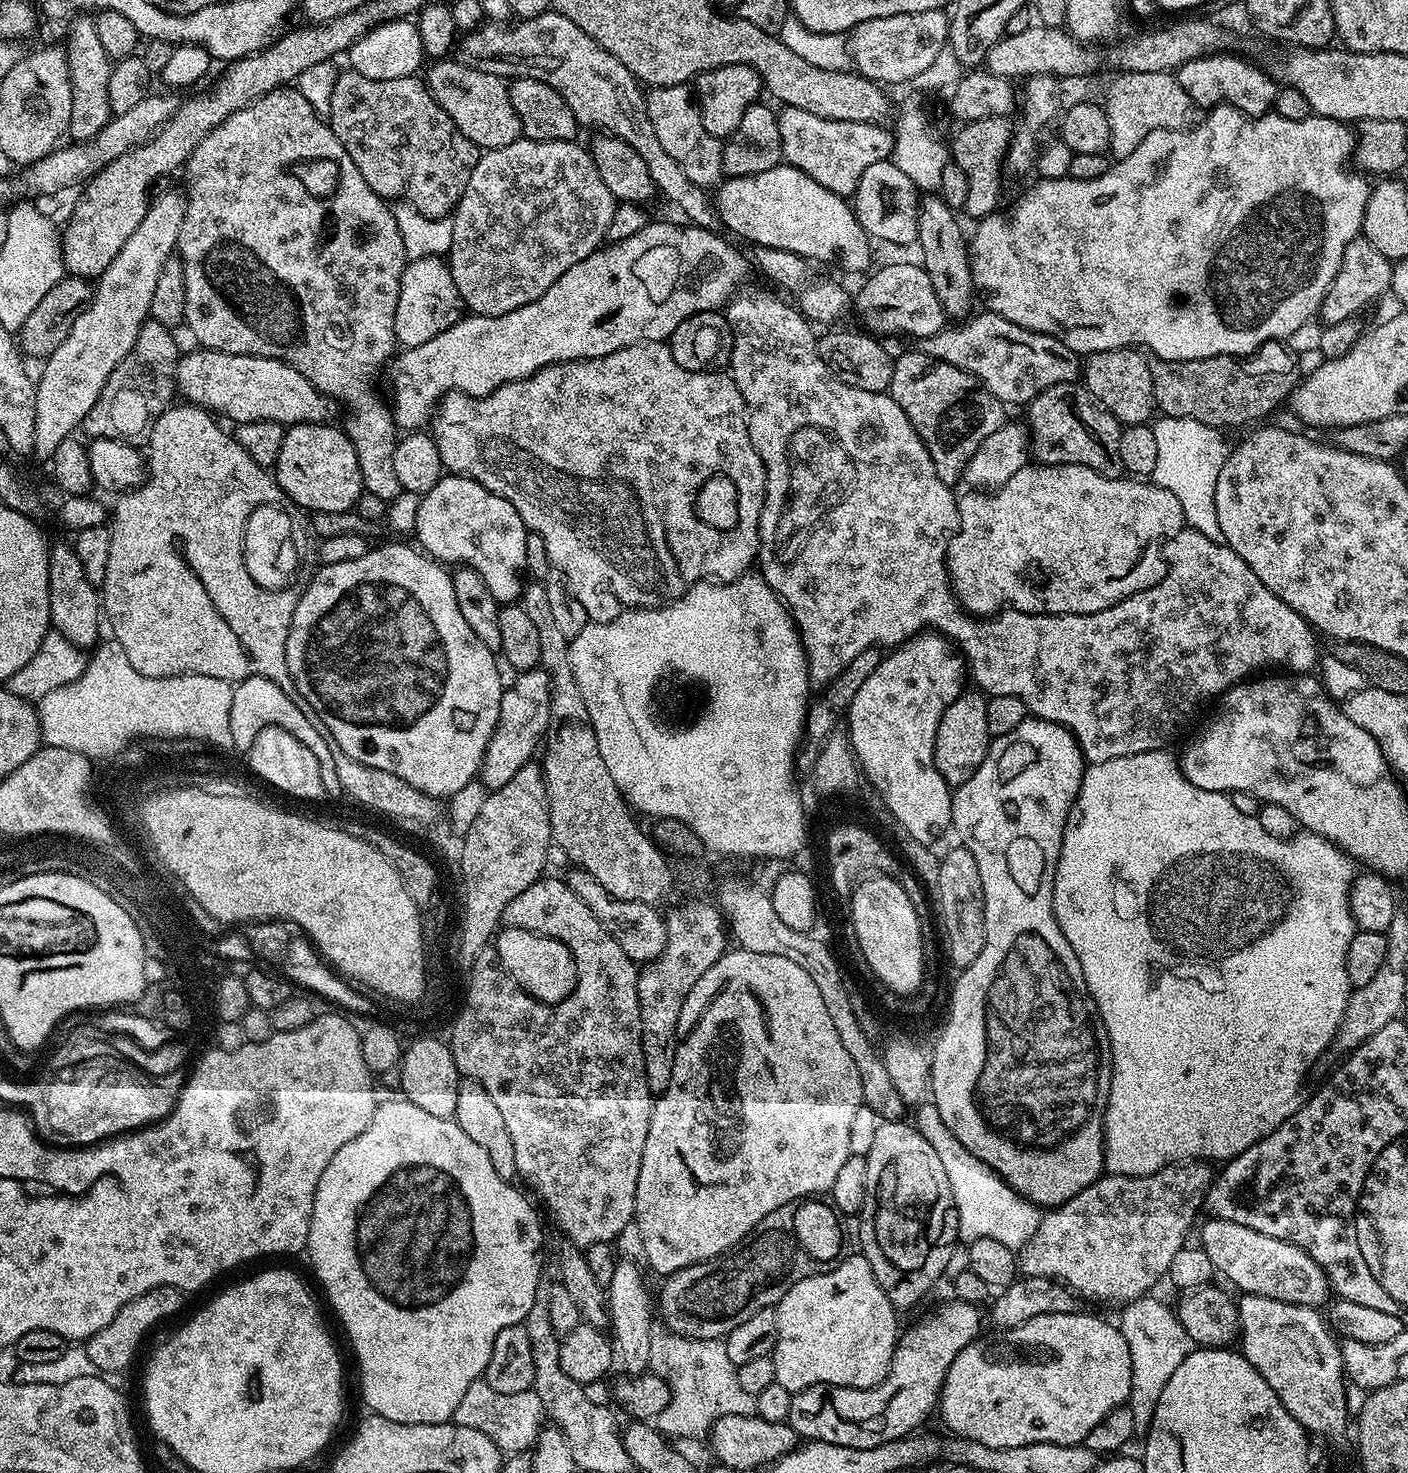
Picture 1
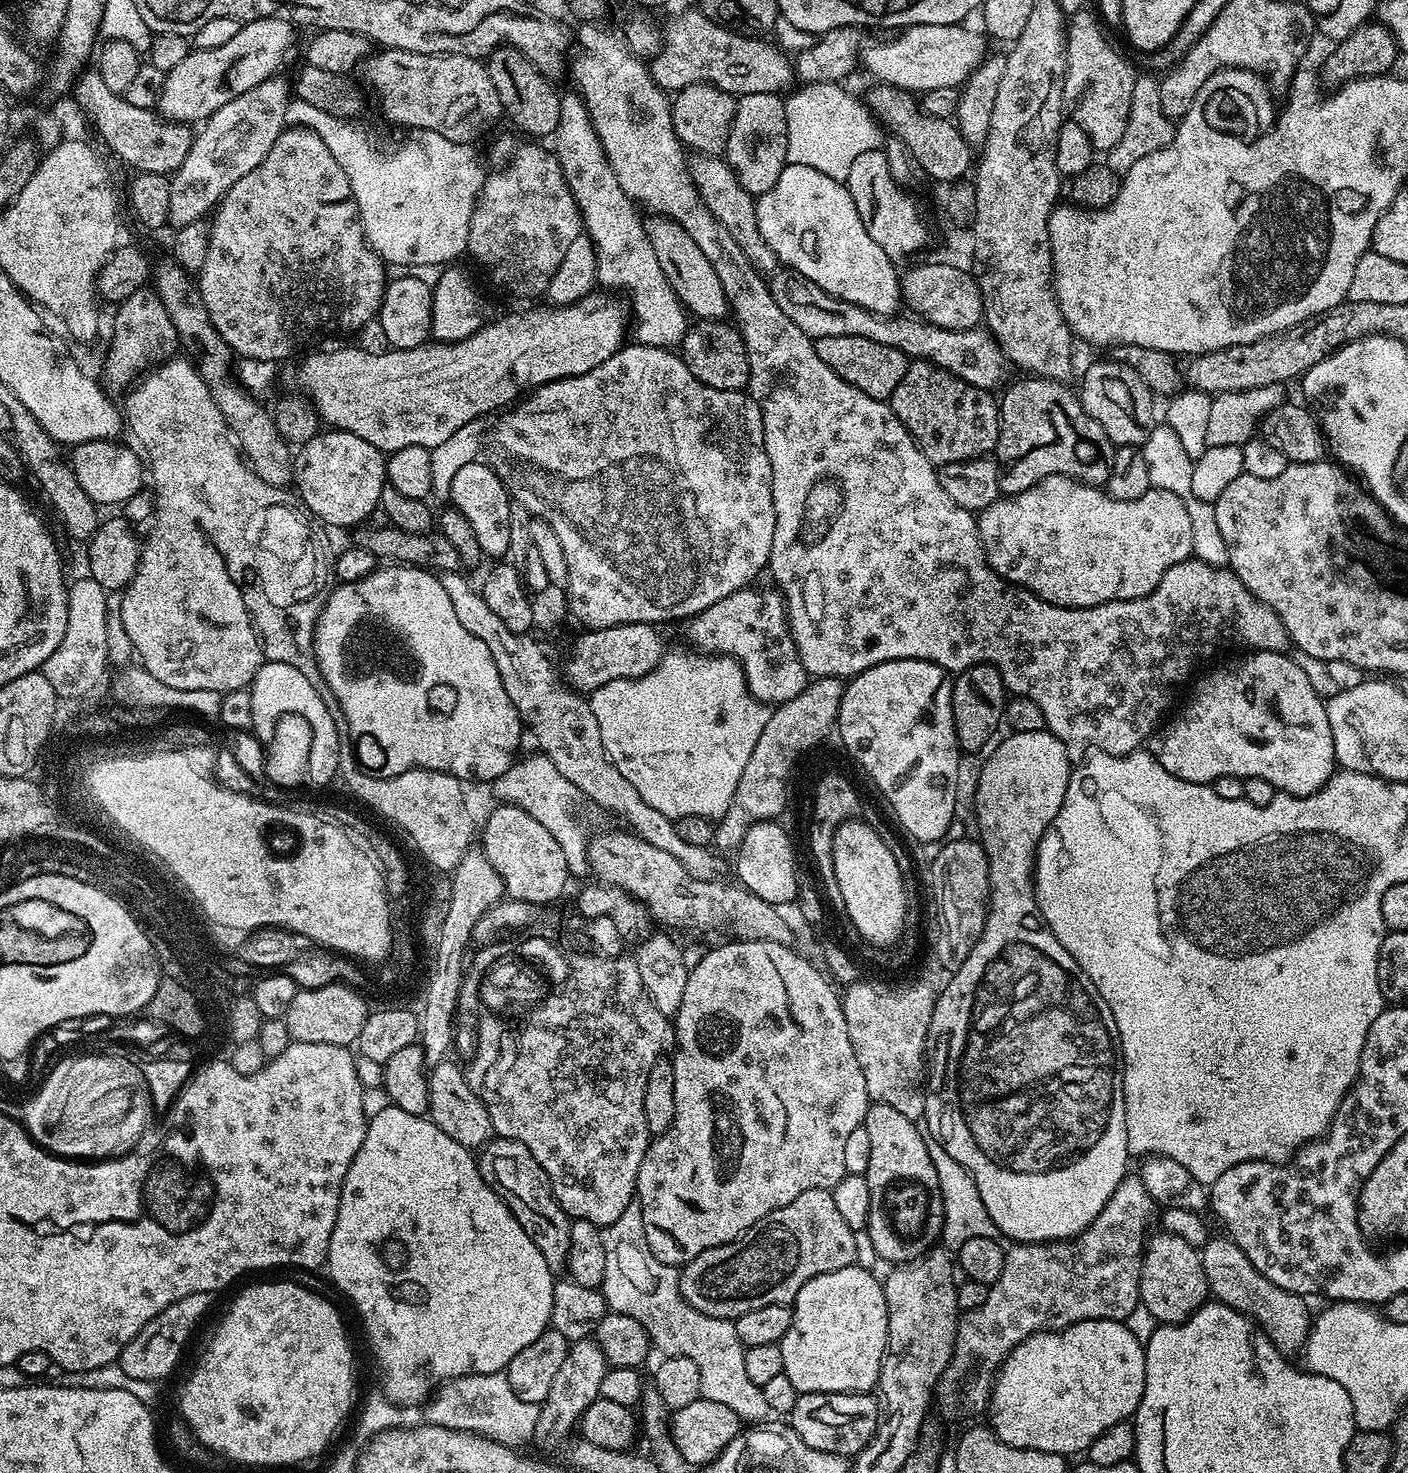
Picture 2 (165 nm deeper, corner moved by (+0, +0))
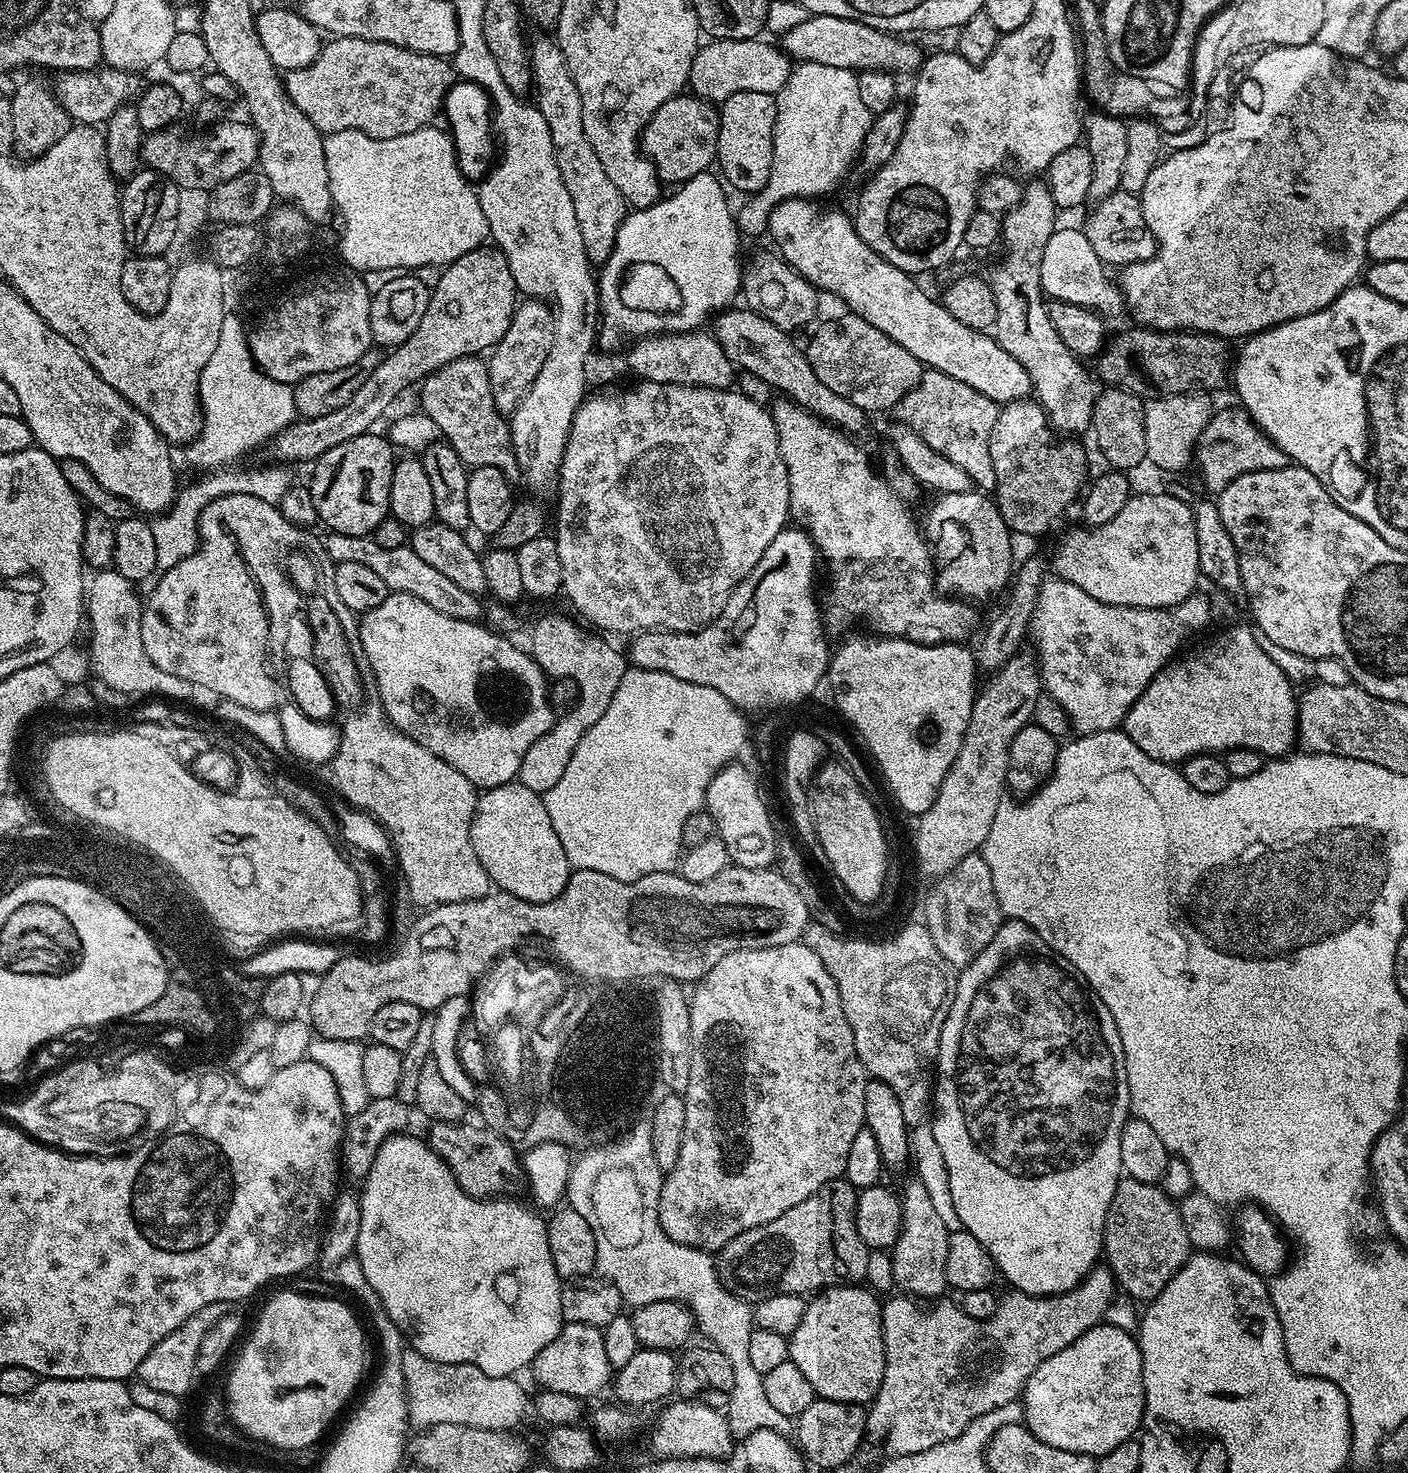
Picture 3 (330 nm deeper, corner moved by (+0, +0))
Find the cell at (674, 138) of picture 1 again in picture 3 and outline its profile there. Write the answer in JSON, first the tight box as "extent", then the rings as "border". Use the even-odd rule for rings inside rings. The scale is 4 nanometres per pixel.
{"extent":[742,252,817,334],"border":[[[760,252],[752,261],[747,261],[746,271],[742,276],[742,300],[752,311],[762,318],[774,322],[784,332],[796,334],[816,316],[817,289],[806,277],[799,276],[779,255],[771,256],[768,252]]]}

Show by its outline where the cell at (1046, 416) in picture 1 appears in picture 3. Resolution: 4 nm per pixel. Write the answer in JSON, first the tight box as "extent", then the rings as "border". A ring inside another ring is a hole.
{"extent":[990,399,1085,536],"border":[[[1035,399],[1012,400],[1001,407],[994,434],[990,434],[990,458],[994,462],[995,499],[1008,531],[1036,536],[1048,528],[1060,511],[1081,495],[1085,487],[1084,452],[1076,444],[1055,444],[1048,415]]]}

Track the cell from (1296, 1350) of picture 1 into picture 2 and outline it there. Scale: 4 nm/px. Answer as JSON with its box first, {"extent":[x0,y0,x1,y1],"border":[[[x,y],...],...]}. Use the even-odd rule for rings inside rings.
{"extent":[1199,1234,1310,1354],"border":[[[1224,1234],[1219,1235],[1213,1235],[1199,1249],[1209,1293],[1219,1303],[1251,1316],[1272,1339],[1278,1351],[1285,1354],[1299,1353],[1308,1341],[1310,1331],[1310,1312],[1308,1316],[1305,1297],[1295,1296],[1292,1292],[1274,1286],[1267,1274],[1255,1268],[1250,1258],[1246,1258],[1246,1254],[1232,1239]]]}

